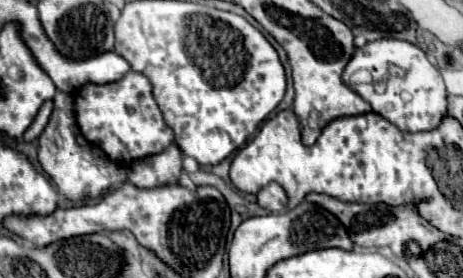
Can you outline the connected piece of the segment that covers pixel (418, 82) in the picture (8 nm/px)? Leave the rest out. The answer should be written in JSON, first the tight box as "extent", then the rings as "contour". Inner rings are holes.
{"extent":[341,39,447,131],"contour":[[[377,39],[367,43],[365,47],[355,49],[351,61],[341,75],[343,83],[347,83],[347,77],[351,77],[357,69],[371,71],[373,83],[353,89],[373,107],[375,113],[395,123],[401,131],[431,131],[441,123],[443,115],[447,113],[447,91],[443,77],[429,63],[425,51],[421,51],[413,43],[399,39]]]}

